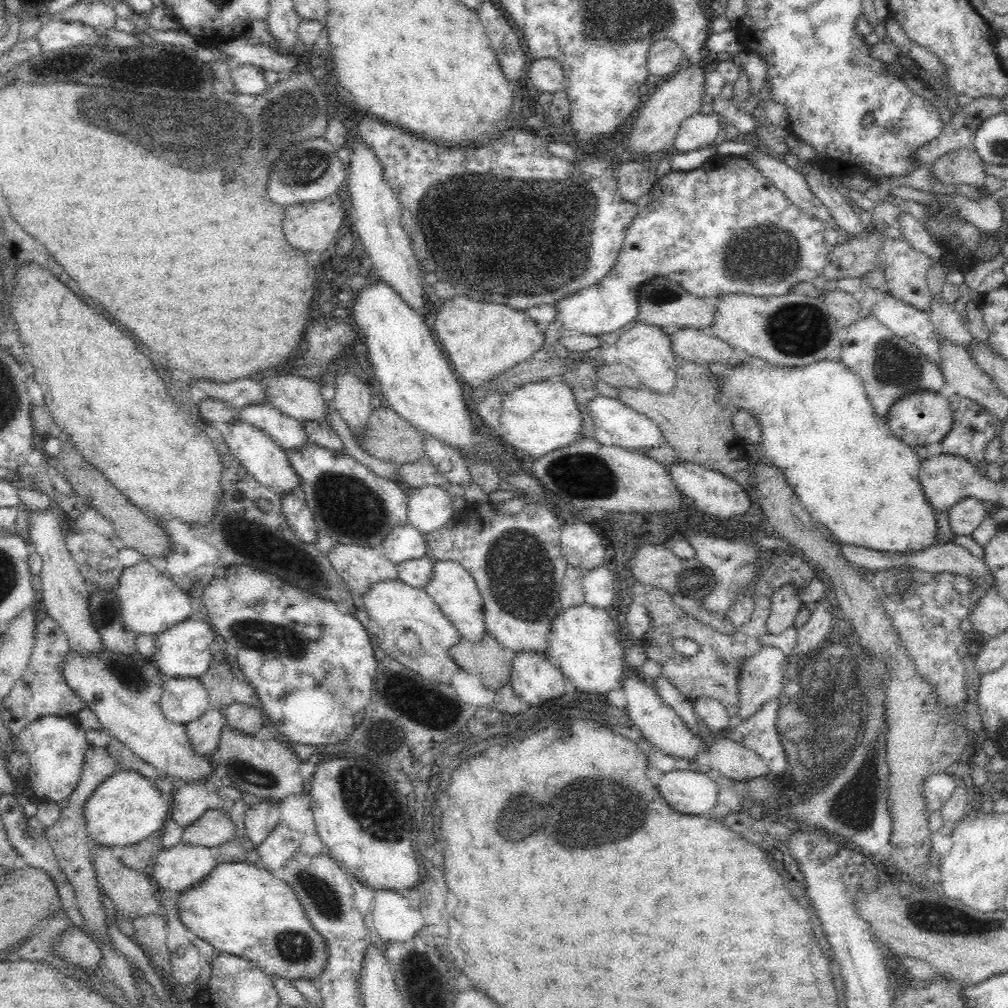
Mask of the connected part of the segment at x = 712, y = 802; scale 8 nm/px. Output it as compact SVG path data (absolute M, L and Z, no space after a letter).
M706 770L664 773L657 787L670 807L686 815L712 813L718 800L718 785L708 777Z

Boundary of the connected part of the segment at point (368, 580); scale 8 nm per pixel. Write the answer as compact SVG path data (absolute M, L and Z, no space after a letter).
M334 544L334 548L328 552L328 560L336 568L336 572L350 584L352 590L361 595L368 590L368 586L380 580L392 580L398 578L396 564L376 548L360 546L356 544Z

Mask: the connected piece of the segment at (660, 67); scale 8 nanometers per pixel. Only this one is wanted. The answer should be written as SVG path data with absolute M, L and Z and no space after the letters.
M658 38L648 48L647 71L650 75L665 79L685 64L683 50L672 38Z

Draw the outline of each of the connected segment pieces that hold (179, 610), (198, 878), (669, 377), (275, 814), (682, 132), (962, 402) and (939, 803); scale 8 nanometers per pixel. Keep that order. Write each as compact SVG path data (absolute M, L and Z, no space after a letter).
M148 558L138 562L138 564L123 568L114 591L121 604L124 626L137 635L158 635L174 624L186 620L192 612L190 605L192 597L186 586L162 575L155 566L155 561Z
M180 841L170 848L162 848L154 856L148 874L163 889L182 894L205 880L216 864L209 847Z
M635 321L626 329L620 331L620 338L616 342L617 360L632 369L638 377L640 386L652 393L671 393L677 383L677 358L670 347L668 334L661 327Z
M256 803L248 807L245 817L247 840L255 848L274 830L280 818L277 803Z
M696 112L682 121L672 146L681 152L690 152L697 148L712 145L722 130L724 120L719 112L703 114Z
M954 395L949 401L953 413L953 428L940 442L942 450L939 454L960 456L972 465L985 460L984 452L997 435L996 428L991 425L987 411L977 402Z
M953 772L932 773L928 776L923 782L923 795L930 813L940 813L946 802L950 802L952 793L956 792L957 782Z

